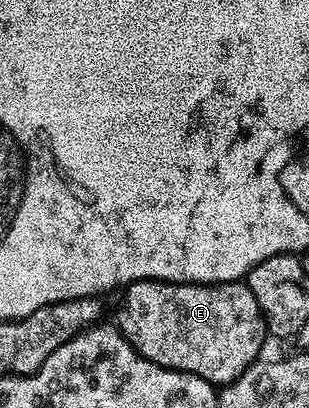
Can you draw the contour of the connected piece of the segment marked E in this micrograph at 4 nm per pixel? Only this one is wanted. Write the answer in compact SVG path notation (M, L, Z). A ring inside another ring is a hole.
M138 279L135 283L128 283L122 292L123 304L119 307L119 320L117 326L119 332L129 341L129 345L141 357L145 357L149 361L153 361L162 367L168 367L174 371L188 371L197 377L201 377L205 381L209 381L212 385L226 385L240 375L243 370L256 362L260 358L259 350L263 347L263 338L268 338L269 332L267 324L263 322L263 314L257 305L257 297L253 297L253 293L248 289L246 282L236 281L234 283L217 283L210 281L164 281L161 279Z

